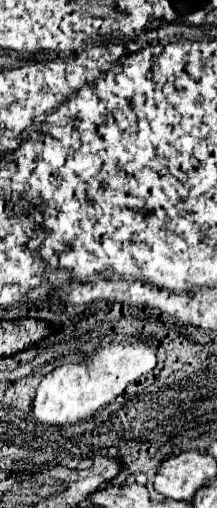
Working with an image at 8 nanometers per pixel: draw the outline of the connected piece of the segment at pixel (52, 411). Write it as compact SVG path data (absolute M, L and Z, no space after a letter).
M102 345L102 349L92 357L92 365L62 365L40 381L32 401L32 417L44 425L70 425L86 421L96 415L100 407L122 395L128 383L152 371L154 365L156 353L148 345Z

